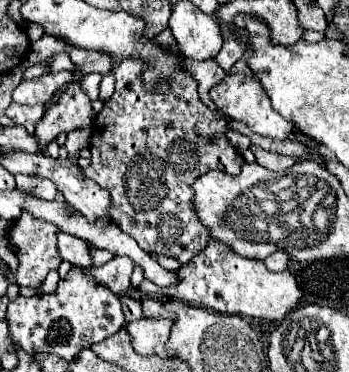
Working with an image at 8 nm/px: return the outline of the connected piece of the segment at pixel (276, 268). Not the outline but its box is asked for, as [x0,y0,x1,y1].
[264,250,288,272]

